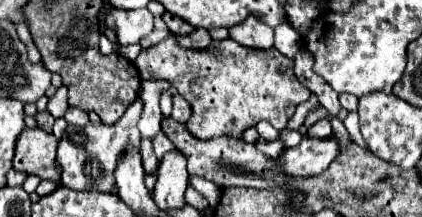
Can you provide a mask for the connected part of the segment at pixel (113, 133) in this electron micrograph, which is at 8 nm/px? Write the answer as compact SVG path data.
M136 99L126 113L108 127L106 123L88 121L84 127L68 125L64 137L58 145L58 165L62 167L62 183L74 191L102 191L108 193L114 189L114 171L120 155L124 155L126 147L140 147L140 131L138 121L142 115L142 101Z

